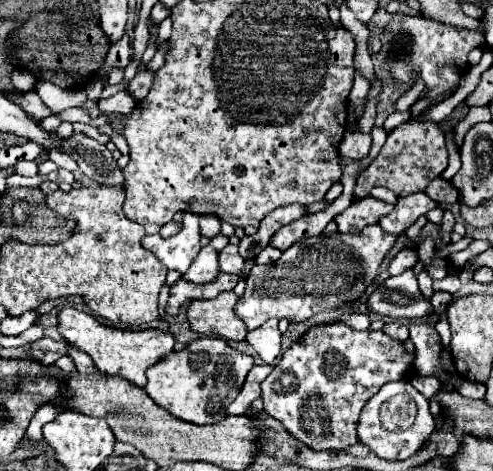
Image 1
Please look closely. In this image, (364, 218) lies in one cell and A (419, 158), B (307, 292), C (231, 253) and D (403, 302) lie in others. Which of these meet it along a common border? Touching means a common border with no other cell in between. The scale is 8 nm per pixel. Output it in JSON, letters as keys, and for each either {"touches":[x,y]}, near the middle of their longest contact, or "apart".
{"A":{"touches":[362,197]},"B":{"touches":[356,232]},"C":"apart","D":"apart"}

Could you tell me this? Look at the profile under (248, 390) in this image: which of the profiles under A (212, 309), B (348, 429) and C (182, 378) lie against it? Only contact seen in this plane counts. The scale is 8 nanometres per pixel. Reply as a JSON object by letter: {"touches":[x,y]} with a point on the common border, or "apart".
{"A":"apart","B":{"touches":[263,380]},"C":{"touches":[239,390]}}

